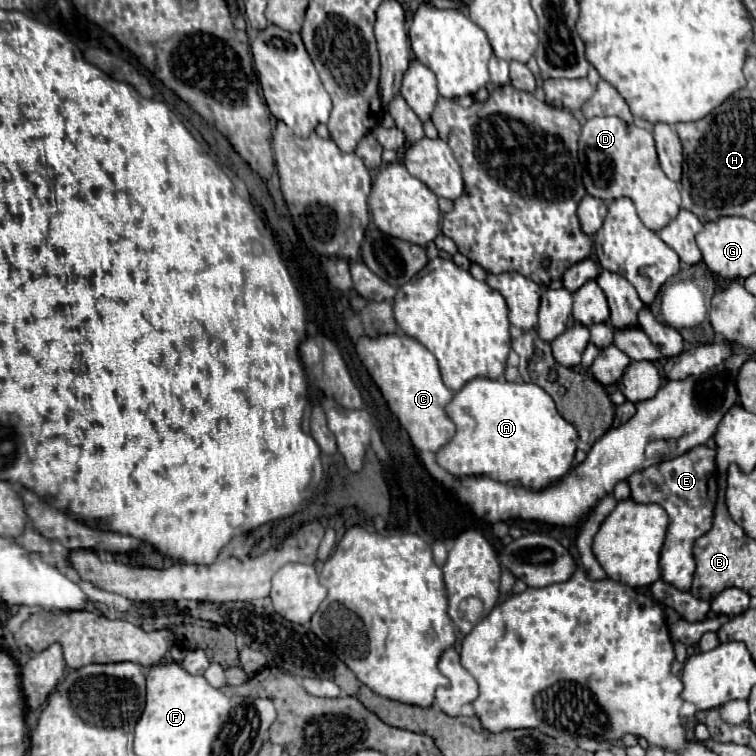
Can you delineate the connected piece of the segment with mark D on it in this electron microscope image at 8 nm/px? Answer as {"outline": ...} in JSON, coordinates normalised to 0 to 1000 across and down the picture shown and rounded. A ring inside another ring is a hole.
{"outline":[[[813,153],[782,156],[769,172],[766,214],[771,220],[771,246],[784,262],[795,262],[800,267],[824,259],[835,262],[848,294],[858,304],[877,304],[898,283],[898,249],[872,222],[864,177],[858,172],[832,167]]]}

